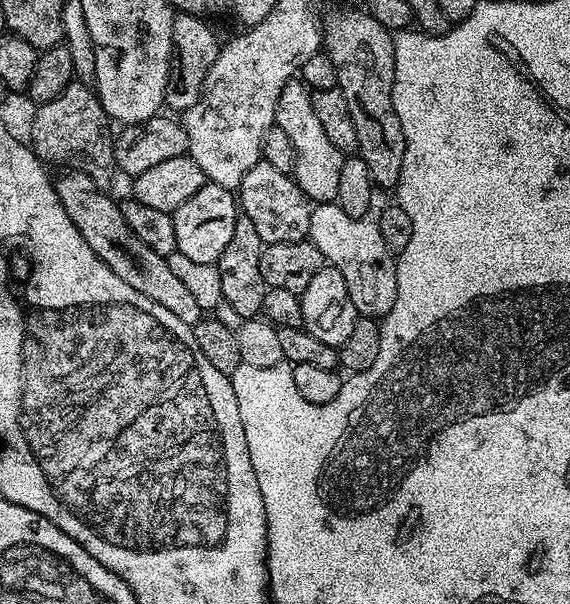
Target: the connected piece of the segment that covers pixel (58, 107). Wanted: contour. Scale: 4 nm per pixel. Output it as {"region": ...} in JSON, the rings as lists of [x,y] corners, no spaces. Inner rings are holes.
{"region":[[[72,81],[53,101],[40,103],[34,110],[29,146],[35,155],[52,168],[77,171],[89,176],[96,187],[110,188],[111,178],[117,175],[115,145],[112,124],[98,94],[88,84]]]}

